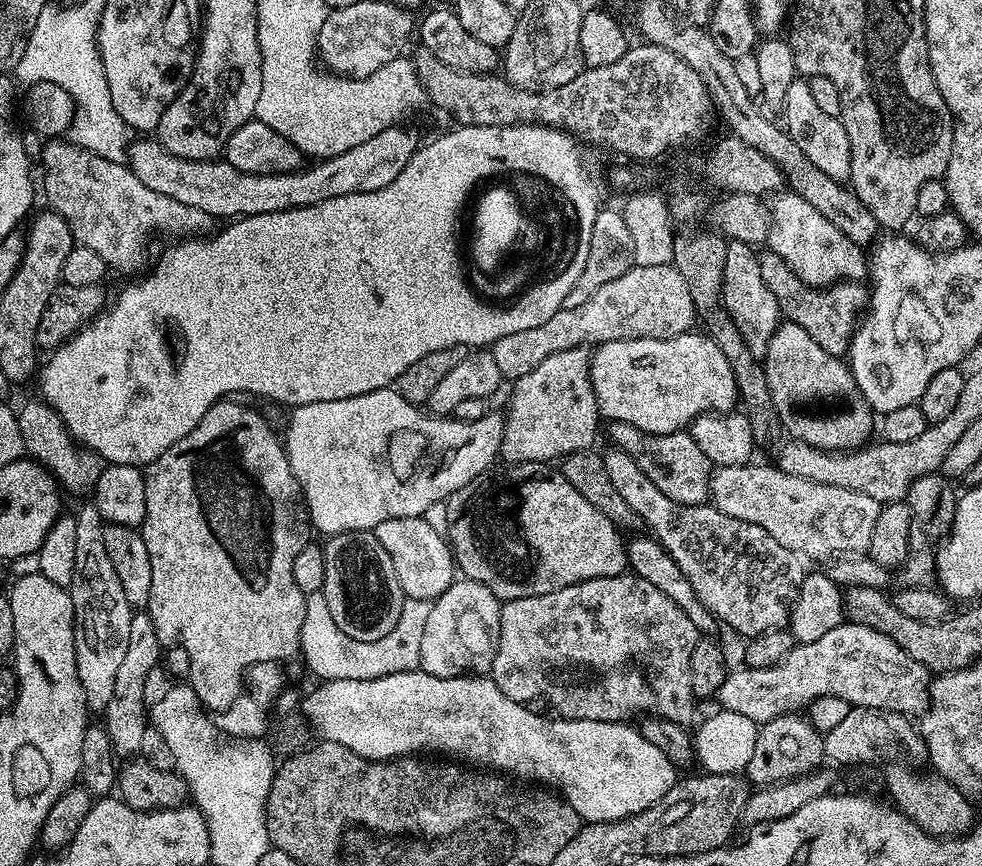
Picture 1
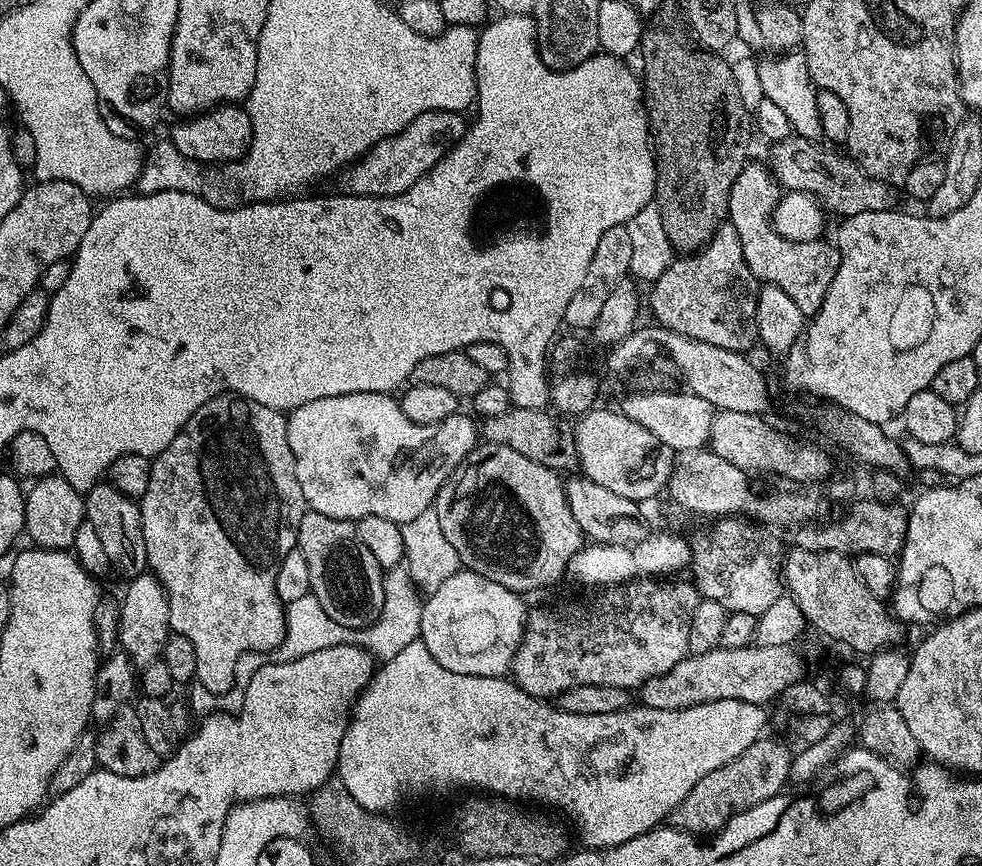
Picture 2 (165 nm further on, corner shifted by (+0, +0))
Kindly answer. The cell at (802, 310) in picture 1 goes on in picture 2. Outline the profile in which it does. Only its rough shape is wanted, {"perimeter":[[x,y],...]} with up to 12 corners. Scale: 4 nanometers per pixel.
{"perimeter":[[745,163],[727,219],[753,276],[820,309],[835,243],[788,241],[771,222],[763,163]]}

